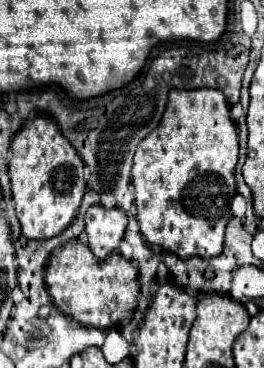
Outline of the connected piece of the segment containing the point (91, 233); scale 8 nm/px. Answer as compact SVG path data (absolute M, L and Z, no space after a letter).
M91 206L85 214L85 232L91 252L103 260L117 252L127 226L127 214L121 208L105 210L103 206Z

